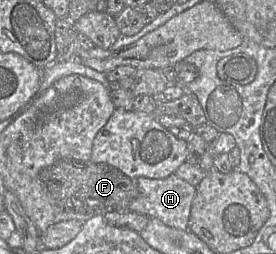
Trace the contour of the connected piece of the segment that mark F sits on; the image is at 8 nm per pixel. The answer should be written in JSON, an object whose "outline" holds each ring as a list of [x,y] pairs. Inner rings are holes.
{"outline":[[[61,158],[42,168],[38,176],[58,213],[103,215],[131,212],[128,211],[129,205],[138,197],[135,179],[107,163]]]}

